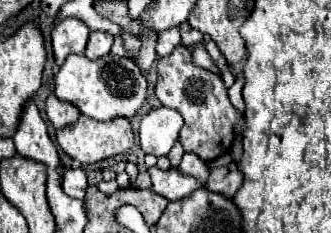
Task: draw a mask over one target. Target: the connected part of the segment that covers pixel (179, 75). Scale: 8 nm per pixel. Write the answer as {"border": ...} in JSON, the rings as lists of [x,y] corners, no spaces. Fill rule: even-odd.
{"border":[[[176,46],[170,56],[158,58],[156,98],[162,106],[174,108],[182,114],[184,126],[178,140],[184,146],[184,152],[192,152],[200,156],[200,160],[210,162],[230,150],[234,140],[234,124],[240,120],[240,114],[230,104],[222,78],[210,70],[194,66],[192,54],[184,46]]]}

